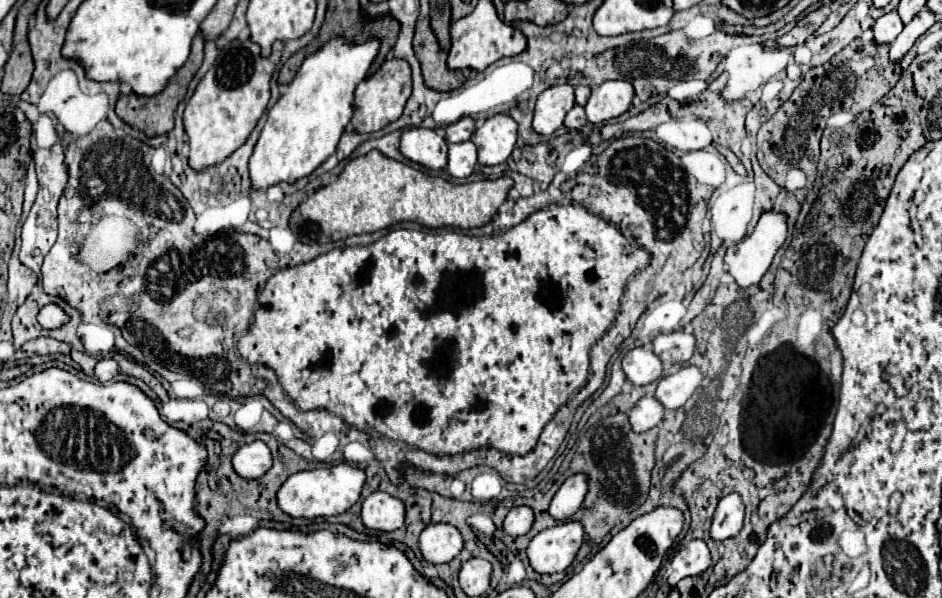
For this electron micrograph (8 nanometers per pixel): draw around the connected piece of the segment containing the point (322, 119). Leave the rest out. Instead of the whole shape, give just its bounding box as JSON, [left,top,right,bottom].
[250,35,378,189]

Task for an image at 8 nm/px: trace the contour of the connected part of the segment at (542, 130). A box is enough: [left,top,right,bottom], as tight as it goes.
[534,85,574,135]

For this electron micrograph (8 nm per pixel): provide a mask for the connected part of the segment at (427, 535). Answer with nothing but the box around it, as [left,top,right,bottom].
[420,523,462,563]

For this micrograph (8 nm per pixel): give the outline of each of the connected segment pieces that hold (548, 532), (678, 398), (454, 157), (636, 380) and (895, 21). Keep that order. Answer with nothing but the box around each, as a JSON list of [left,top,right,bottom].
[[526,521,582,573],[654,365,702,411],[446,141,478,179],[622,347,662,385],[872,11,902,45]]

